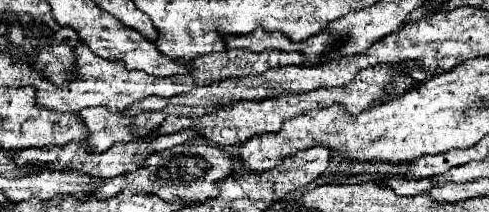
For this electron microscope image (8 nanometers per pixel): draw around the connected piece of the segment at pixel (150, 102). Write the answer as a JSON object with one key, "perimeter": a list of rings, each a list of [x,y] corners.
{"perimeter":[[[147,98],[147,100],[143,100],[143,102],[139,102],[139,104],[131,106],[131,108],[127,108],[127,110],[121,112],[121,114],[135,116],[135,114],[139,114],[139,112],[143,112],[143,110],[159,110],[159,108],[165,108],[167,104],[171,104],[169,98]]]}

